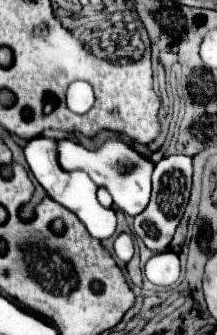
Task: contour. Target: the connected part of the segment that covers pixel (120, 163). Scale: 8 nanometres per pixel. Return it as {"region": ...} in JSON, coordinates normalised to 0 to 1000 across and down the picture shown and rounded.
{"region":[[[558,412],[493,418],[456,448],[392,448],[373,436],[327,436],[336,424],[272,424],[272,490],[392,507],[447,555],[484,555],[521,585],[539,621],[594,645],[631,645],[687,609],[696,579],[696,513],[705,490],[594,442]]]}

